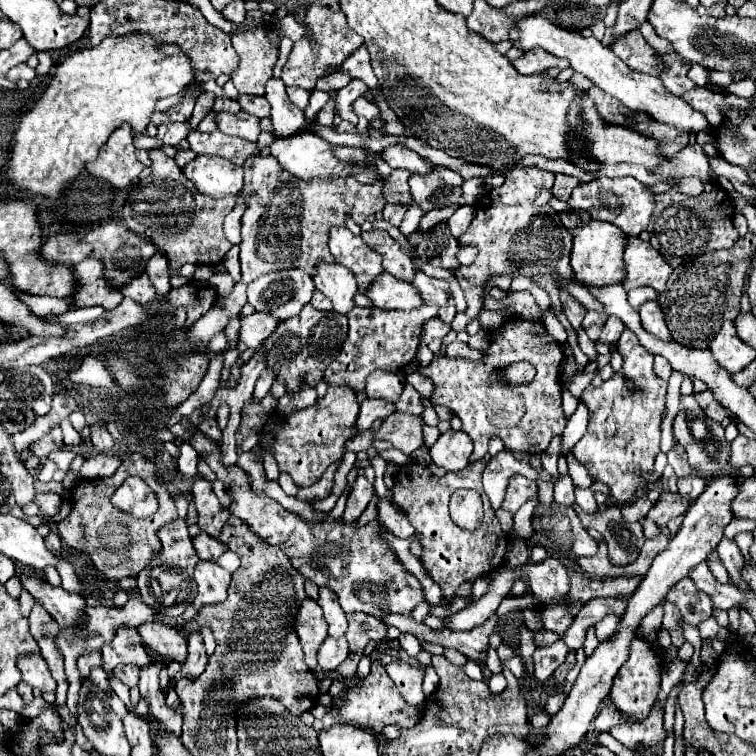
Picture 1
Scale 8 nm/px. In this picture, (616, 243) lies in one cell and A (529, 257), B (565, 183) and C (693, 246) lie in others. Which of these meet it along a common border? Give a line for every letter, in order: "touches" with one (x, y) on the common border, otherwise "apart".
A: touches (569, 257)
B: apart
C: apart

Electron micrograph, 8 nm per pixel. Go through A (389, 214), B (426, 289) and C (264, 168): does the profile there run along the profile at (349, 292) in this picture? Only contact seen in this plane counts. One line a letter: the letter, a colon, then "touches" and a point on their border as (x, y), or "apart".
A: apart
B: apart
C: touches (317, 261)

